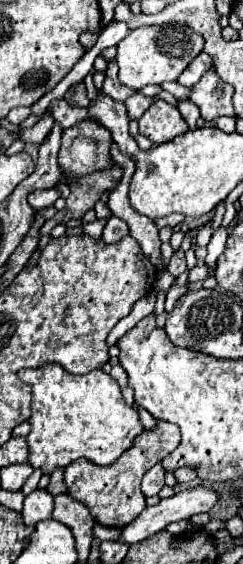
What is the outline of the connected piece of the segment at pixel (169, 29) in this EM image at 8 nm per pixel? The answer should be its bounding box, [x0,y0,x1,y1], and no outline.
[118,25,204,89]

